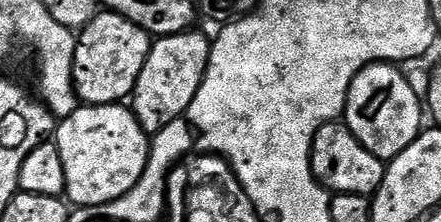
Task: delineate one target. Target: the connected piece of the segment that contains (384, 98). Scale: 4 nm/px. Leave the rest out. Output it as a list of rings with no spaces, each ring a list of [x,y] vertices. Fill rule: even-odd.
[[[393,62],[368,64],[366,68],[351,82],[351,90],[347,94],[343,122],[359,138],[359,142],[371,154],[383,161],[394,160],[423,131],[423,100],[417,97],[413,84],[400,72]]]

